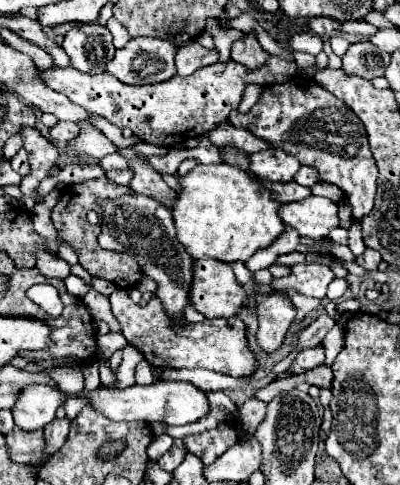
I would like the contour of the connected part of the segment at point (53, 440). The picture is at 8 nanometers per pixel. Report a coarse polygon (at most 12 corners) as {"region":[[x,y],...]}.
{"region":[[68,419],[44,427],[44,463],[66,443]]}

